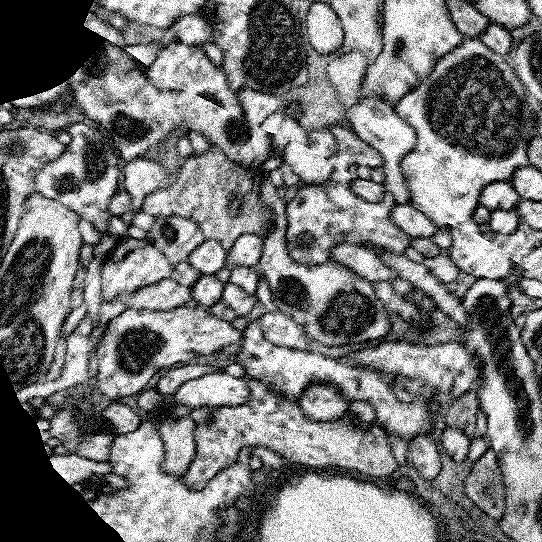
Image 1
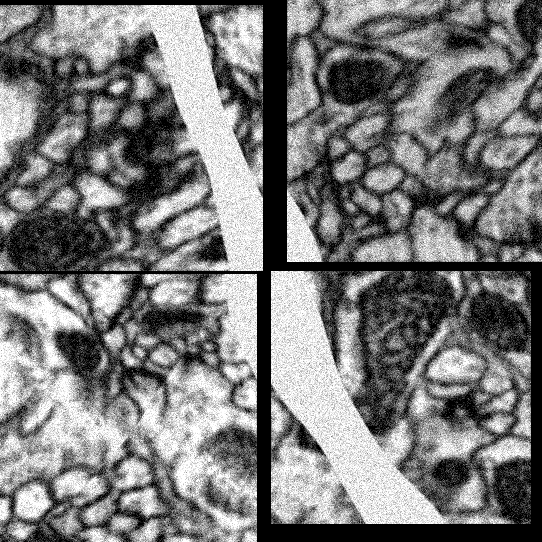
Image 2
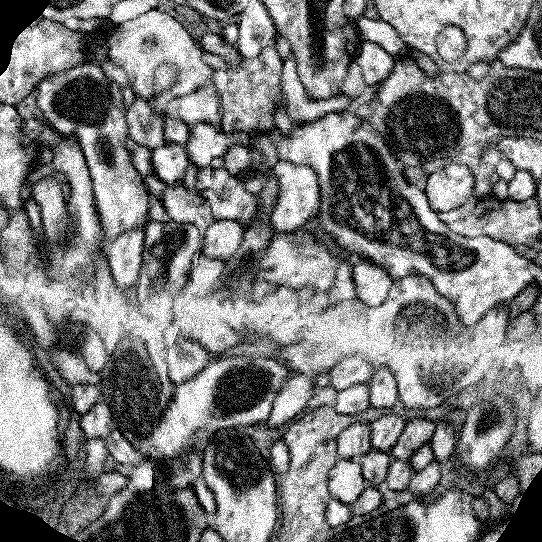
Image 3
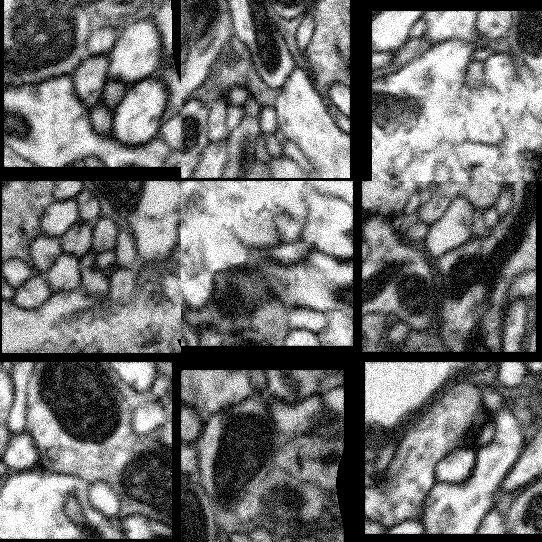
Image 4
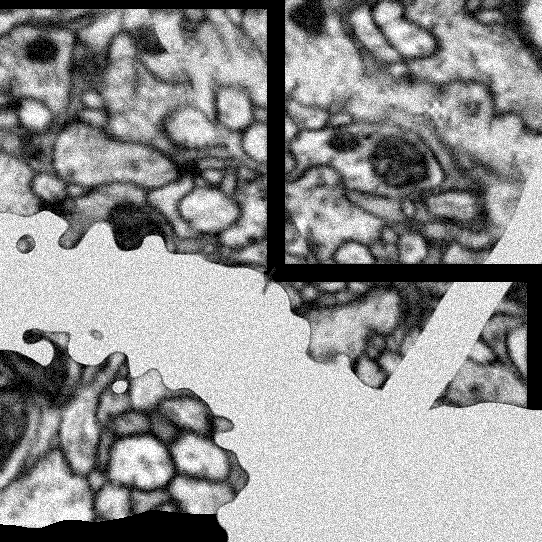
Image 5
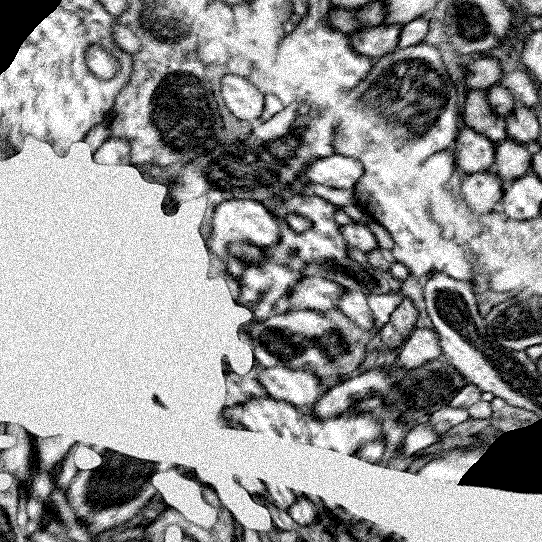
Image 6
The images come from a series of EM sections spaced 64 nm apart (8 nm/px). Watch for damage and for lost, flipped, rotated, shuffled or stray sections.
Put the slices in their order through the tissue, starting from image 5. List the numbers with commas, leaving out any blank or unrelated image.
5, 1, 4, 6, 3, 2

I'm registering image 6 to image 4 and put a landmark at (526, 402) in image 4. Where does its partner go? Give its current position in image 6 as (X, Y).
(409, 414)

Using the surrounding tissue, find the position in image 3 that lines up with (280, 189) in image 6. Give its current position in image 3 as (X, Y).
(340, 228)

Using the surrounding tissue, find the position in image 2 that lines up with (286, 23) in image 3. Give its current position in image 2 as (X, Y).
(526, 177)

